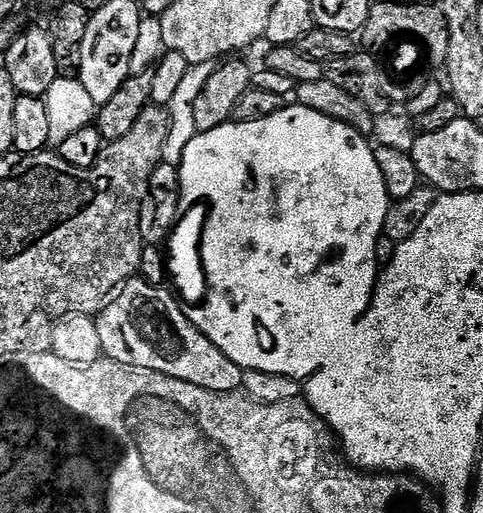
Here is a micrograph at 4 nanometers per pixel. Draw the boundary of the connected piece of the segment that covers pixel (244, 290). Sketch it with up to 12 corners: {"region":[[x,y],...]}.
{"region":[[286,105],[197,133],[168,238],[190,318],[307,381],[367,310],[373,144]]}

